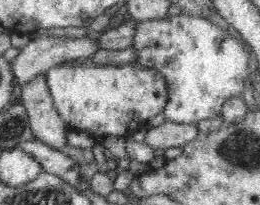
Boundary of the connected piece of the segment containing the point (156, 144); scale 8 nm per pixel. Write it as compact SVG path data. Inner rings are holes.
M166 120L157 127L147 127L144 142L155 149L183 147L197 137L197 124L183 124Z

